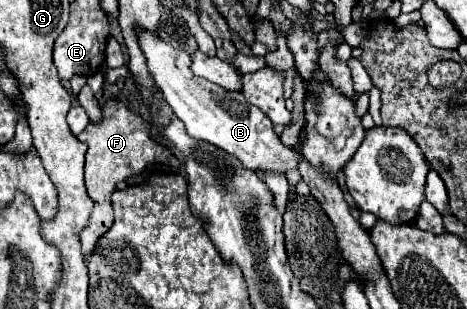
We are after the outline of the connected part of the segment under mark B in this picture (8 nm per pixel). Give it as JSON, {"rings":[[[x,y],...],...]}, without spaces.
{"rings":[[[140,32],[138,40],[142,44],[142,52],[148,60],[154,82],[162,90],[164,100],[170,104],[174,114],[184,122],[188,136],[214,144],[226,154],[236,156],[246,170],[284,176],[288,170],[298,170],[302,162],[300,152],[290,150],[280,142],[270,118],[262,110],[254,108],[242,96],[242,92],[232,92],[222,86],[210,84],[206,78],[194,76],[190,72],[190,56],[182,50],[174,50],[160,38],[150,36],[150,32]]]}

